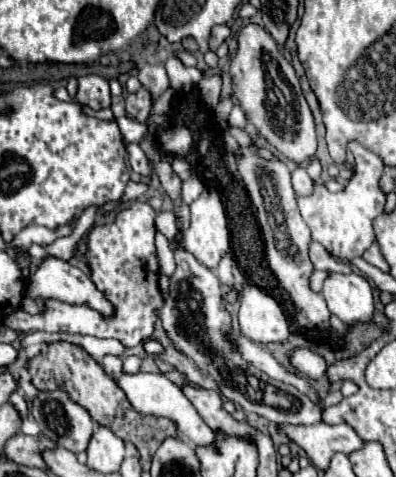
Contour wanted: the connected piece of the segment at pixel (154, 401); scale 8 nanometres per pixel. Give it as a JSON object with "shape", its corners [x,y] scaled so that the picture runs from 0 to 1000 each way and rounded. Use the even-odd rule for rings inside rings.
{"shape":[[[303,782],[303,790],[293,795],[298,811],[318,824],[328,849],[359,866],[359,870],[389,870],[389,874],[419,874],[429,883],[444,887],[444,904],[449,904],[449,916],[465,920],[465,925],[480,925],[490,933],[505,933],[505,937],[525,937],[525,933],[540,933],[545,925],[545,908],[510,883],[510,874],[500,870],[495,853],[475,841],[475,832],[465,828],[465,820],[434,803],[419,786],[409,782]]]}

